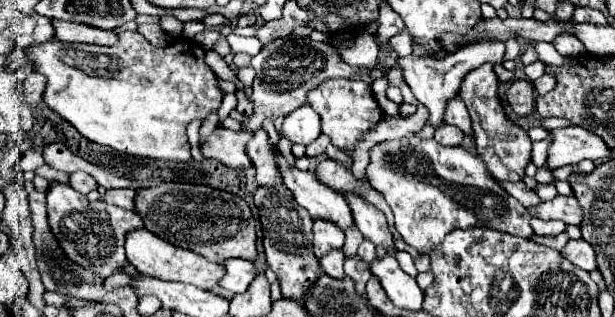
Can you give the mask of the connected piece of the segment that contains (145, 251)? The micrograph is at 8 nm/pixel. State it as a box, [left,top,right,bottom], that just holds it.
[126,229,224,289]

